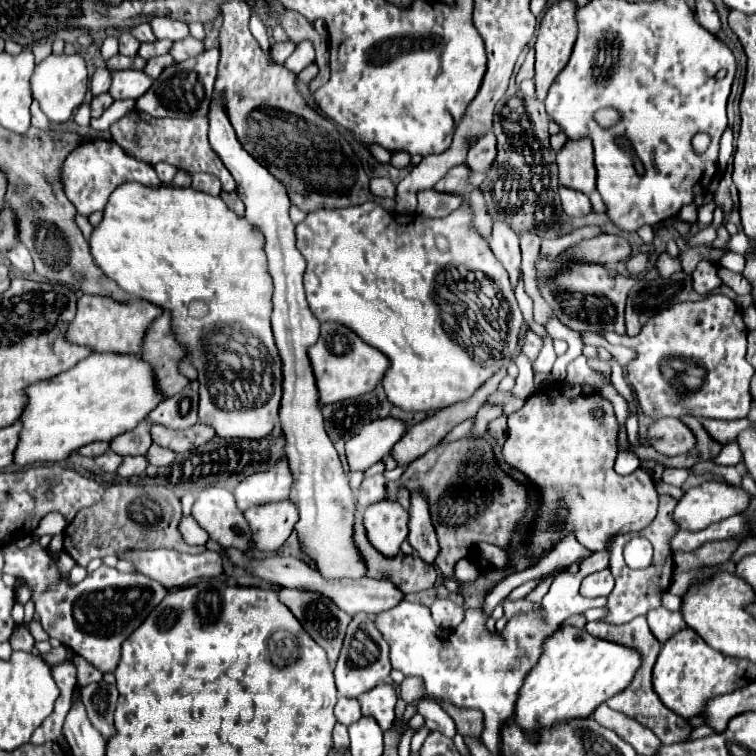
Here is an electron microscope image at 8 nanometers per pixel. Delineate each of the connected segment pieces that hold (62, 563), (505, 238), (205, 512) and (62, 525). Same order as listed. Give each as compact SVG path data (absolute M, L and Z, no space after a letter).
M62 551L60 554L57 560L58 570L62 576L68 576L71 569L75 566L75 561L65 551Z
M494 223L492 237L490 237L490 249L500 259L504 269L510 275L510 283L516 289L520 281L520 239L514 235L514 231L508 227L508 223Z
M222 487L204 489L192 507L192 517L222 547L250 551L250 527L230 491Z
M49 513L38 524L33 531L33 535L43 536L50 534L53 530L53 536L64 533L68 526L67 521L59 513Z

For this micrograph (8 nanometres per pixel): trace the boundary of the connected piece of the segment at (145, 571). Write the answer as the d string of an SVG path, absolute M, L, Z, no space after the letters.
M154 549L154 551L126 551L120 555L120 559L126 559L134 565L134 569L168 589L178 589L178 587L188 587L190 583L198 579L212 579L222 575L222 559L216 551L204 551L198 555L186 555L178 551L168 551L168 549Z

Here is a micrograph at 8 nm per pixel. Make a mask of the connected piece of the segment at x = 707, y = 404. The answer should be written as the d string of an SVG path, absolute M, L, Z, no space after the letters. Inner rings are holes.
M700 261L692 273L692 283L694 291L706 297L696 303L672 305L654 315L654 319L650 319L650 323L646 323L638 335L626 337L626 345L636 351L636 359L628 365L628 381L636 391L640 409L652 419L678 419L680 415L694 415L734 421L746 417L750 411L750 379L754 375L754 367L746 361L748 329L742 321L738 305L732 299L724 295L708 295L722 285L716 271L716 263ZM668 359L680 359L684 363L704 367L706 377L702 385L696 391L684 393L672 387L662 373L662 363Z

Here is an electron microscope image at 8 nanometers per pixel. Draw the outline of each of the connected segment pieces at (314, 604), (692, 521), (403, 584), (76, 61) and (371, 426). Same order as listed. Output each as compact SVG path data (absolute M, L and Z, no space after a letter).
M282 587L282 589L278 589L278 597L292 611L292 615L302 623L304 631L326 651L328 661L334 665L338 659L338 651L342 649L342 639L346 635L346 627L352 617L348 613L344 613L340 607L336 607L336 603L332 599L326 599L324 595L314 593L314 591L300 591L300 589Z
M706 481L688 489L674 509L678 529L700 531L714 521L746 511L750 495L742 487L732 487L718 481Z
M360 511L356 513L354 527L356 527L354 539L368 565L368 577L380 577L380 573L384 573L384 577L388 577L402 593L416 593L416 591L430 589L434 585L436 569L428 563L422 563L422 559L418 559L418 555L400 553L394 559L388 559L382 553L378 553L366 539Z
M48 55L44 61L40 61L34 69L34 75L30 79L32 97L38 101L40 109L52 123L66 123L74 109L84 101L84 95L88 91L88 71L82 55Z
M382 417L370 421L360 429L358 435L346 441L346 457L350 471L366 471L388 455L408 431L408 425L396 417Z

